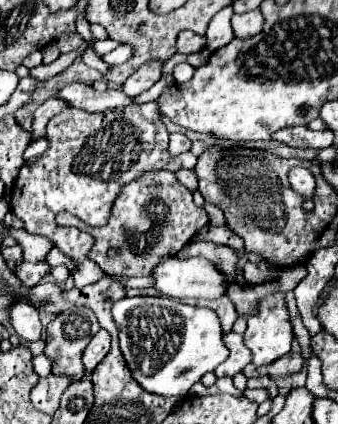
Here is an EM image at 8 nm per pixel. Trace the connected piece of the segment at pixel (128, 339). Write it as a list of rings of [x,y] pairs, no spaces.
[[[147,296],[123,298],[113,304],[113,320],[119,328],[119,344],[135,382],[151,394],[187,396],[203,374],[213,372],[225,358],[219,318],[209,308],[195,308],[181,302],[151,304]]]

